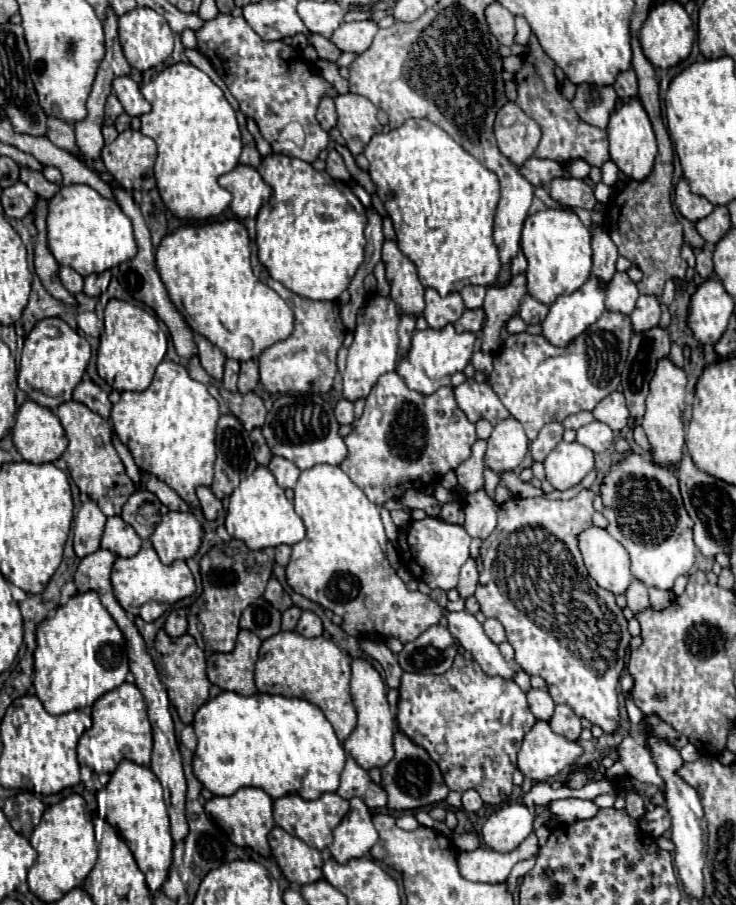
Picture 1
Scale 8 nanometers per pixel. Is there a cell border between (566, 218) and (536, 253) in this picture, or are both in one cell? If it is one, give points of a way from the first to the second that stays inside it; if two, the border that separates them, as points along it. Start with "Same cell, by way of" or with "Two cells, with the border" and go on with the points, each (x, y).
Same cell, by way of (539, 237)

